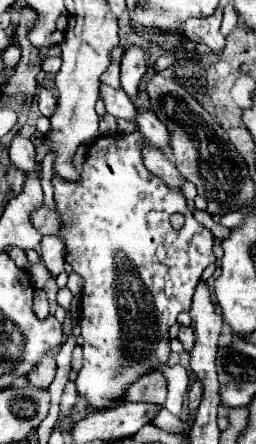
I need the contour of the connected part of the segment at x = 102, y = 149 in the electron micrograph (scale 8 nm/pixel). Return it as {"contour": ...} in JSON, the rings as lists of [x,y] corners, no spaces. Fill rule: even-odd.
{"contour":[[[139,131],[99,137],[83,163],[81,181],[63,183],[59,177],[53,177],[55,203],[63,215],[61,233],[67,247],[65,259],[73,271],[85,279],[79,315],[85,361],[75,385],[77,393],[87,399],[87,407],[93,411],[117,407],[117,403],[123,401],[127,387],[169,361],[169,327],[177,321],[179,313],[191,309],[193,291],[203,269],[209,263],[215,263],[211,231],[195,221],[185,205],[183,193],[169,189],[159,177],[145,169],[141,143],[143,135]],[[175,211],[185,215],[185,225],[179,231],[173,231],[169,223],[169,217]]]}

